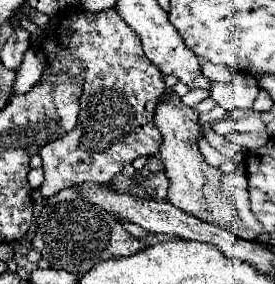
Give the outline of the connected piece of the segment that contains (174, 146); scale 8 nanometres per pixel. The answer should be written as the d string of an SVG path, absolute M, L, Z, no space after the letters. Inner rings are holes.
M167 92L163 100L157 106L155 112L155 124L159 132L163 134L163 144L159 148L159 158L165 164L165 174L171 182L167 190L167 202L177 206L179 210L197 216L199 220L205 220L209 224L217 224L221 228L241 228L241 222L237 220L237 214L229 200L221 196L221 180L223 172L219 168L209 166L197 146L197 138L201 136L199 124L197 124L197 112L189 106L183 106L181 98L173 92Z

